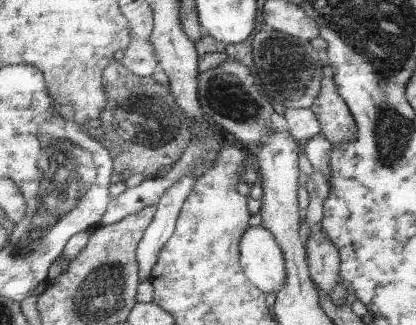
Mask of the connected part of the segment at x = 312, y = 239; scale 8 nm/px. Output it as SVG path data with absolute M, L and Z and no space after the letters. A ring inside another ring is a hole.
M319 226L308 237L307 252L312 279L319 290L331 294L341 282L342 257L339 248Z

